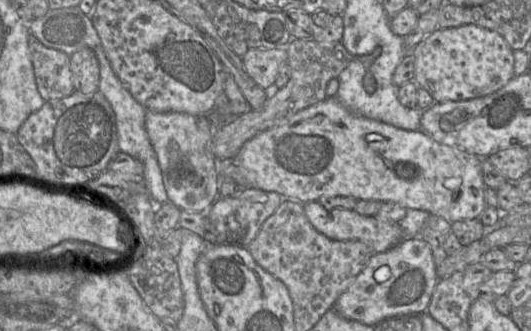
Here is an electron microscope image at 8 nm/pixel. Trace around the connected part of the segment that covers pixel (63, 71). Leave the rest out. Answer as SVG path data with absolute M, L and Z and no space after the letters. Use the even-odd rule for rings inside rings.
M30 33L28 47L37 89L45 101L61 99L74 90L70 55L46 47Z

